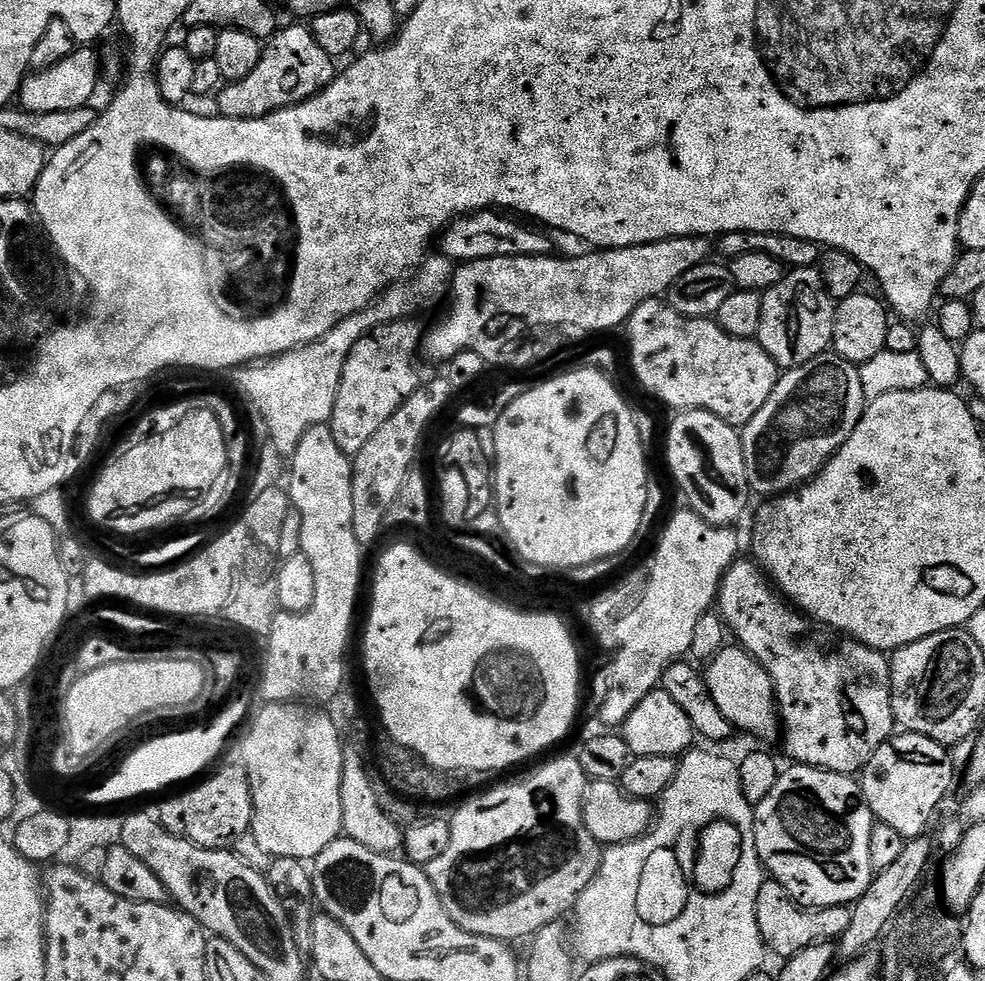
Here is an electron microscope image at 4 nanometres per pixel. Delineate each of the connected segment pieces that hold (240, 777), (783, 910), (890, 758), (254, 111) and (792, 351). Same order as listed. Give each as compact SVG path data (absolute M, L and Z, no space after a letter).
M233 762L218 769L209 780L203 780L197 788L170 797L161 806L158 819L172 836L180 836L200 848L224 850L249 835L252 826L252 791L248 775L243 766Z
M765 879L764 885L758 890L758 902L756 903L756 917L758 918L758 930L764 939L764 947L769 953L772 952L779 958L787 958L806 950L806 946L815 944L826 944L839 941L842 934L850 927L851 907L830 906L829 908L802 908L786 894L786 890L776 880Z
M901 731L874 750L859 777L860 789L864 791L873 817L879 823L898 830L905 841L910 841L929 831L928 823L935 818L940 803L947 798L956 772L957 765L952 763L951 751L945 745L917 732Z
M292 22L289 28L281 27L270 37L258 66L254 66L246 78L225 83L219 89L214 100L215 111L229 120L260 120L272 112L317 96L338 75L336 64L333 56L318 46L311 27Z
M819 267L785 271L782 282L763 293L762 326L758 343L774 361L777 369L797 368L832 348L836 304L826 290Z

